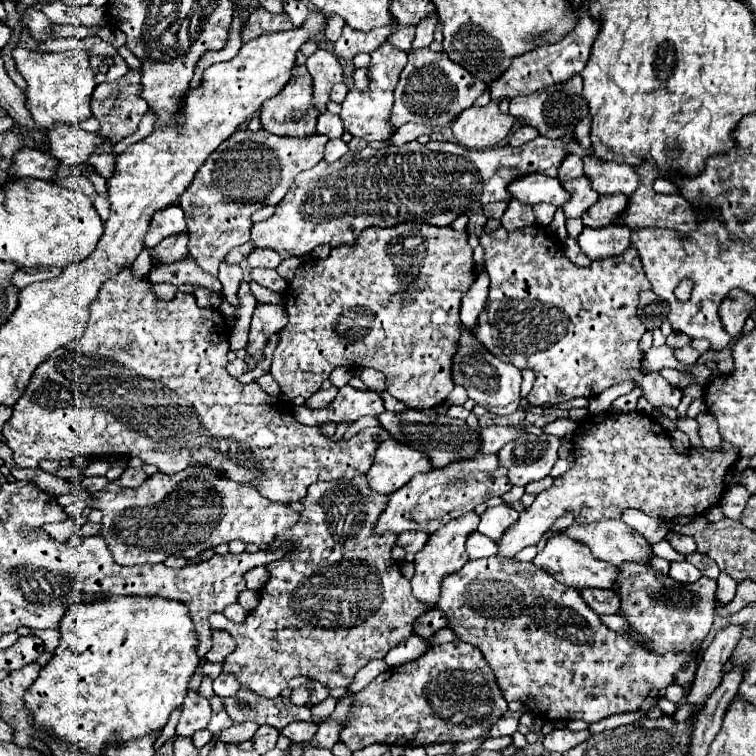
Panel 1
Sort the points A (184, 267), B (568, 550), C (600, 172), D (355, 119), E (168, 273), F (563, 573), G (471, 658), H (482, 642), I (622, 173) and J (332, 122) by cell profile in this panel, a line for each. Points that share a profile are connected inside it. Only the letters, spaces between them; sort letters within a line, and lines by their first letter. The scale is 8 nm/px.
A E
B F
C I
D
G
H
J

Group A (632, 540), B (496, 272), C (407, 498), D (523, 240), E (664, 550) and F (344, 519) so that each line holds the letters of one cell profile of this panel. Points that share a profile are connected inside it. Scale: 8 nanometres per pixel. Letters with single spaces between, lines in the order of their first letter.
A
B D
C
E
F

